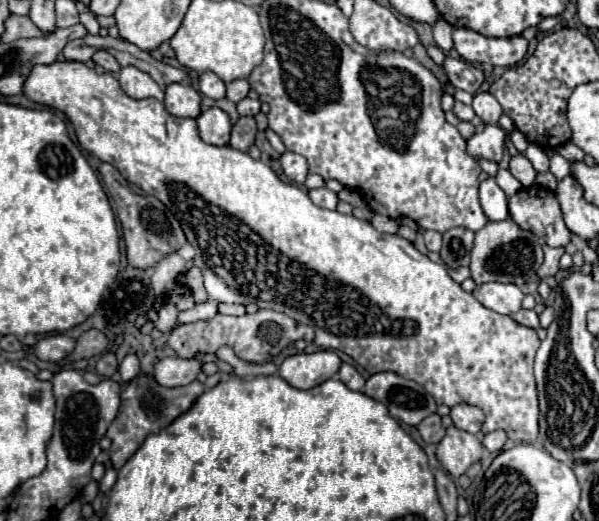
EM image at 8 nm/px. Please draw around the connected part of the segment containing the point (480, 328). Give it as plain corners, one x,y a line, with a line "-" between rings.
55,61
49,65
35,65
31,69
31,73
27,75
25,83
23,83
23,93
25,97
29,97
35,103
59,109
67,115
67,119
73,123
75,133
77,133
77,141
79,145
89,151
91,155
99,157
105,163
111,163
113,167
117,167
117,171
129,181
135,183
137,187
141,187
145,193
157,197
159,201
163,201
173,213
175,217
179,217
183,231
187,233
189,243
195,249
195,265
201,269
203,273
203,281
205,281
205,289
209,299
217,301
217,303
239,303
239,305
247,305
247,303
255,303
261,309
273,309
279,313
285,313
287,317
299,321
299,323
307,323
309,327
313,327
315,331
315,345
319,345
321,349
339,349
343,353
347,353
349,357
353,357
361,367
365,367
369,373
379,373
379,371
393,371
399,373
401,377
407,377
411,381
417,381
419,385
423,385
427,389
427,393
433,395
437,405
459,405
459,403
469,403
469,405
477,405
485,411
487,415
487,431
495,431
495,429
503,429
507,433
507,437
515,443
533,443
539,437
539,401
537,401
537,387
535,387
535,377
533,377
533,359
535,359
535,351
539,349
539,337
537,331
525,325
519,325
513,317
509,315
501,315
493,309
483,307
471,293
463,291
459,283
455,283
447,269
441,263
431,261
427,255
421,255
413,243
409,243
407,239
399,237
399,235
387,235
387,233
379,233
377,229
373,229
373,225
369,221
357,219
353,215
343,215
339,211
329,211
329,209
321,209
317,205
311,203
311,199
307,197
305,191
301,191
295,185
287,185
283,181
279,181
279,177
273,173
273,169
261,161
251,159
247,153
237,151
233,147
217,147
217,145
207,145
197,131
197,123
195,119
181,119
175,117
171,113
165,111
165,105
157,99
133,99
129,97
119,81
111,75
111,73
97,73
95,69
87,67
81,61

